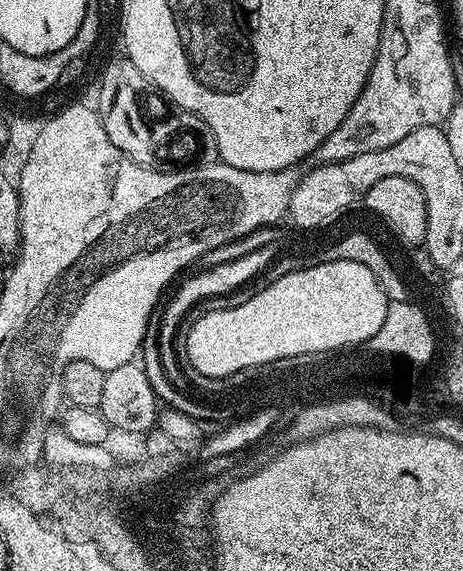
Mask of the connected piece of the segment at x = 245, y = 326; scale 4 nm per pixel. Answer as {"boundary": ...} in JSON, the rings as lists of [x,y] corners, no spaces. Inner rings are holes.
{"boundary":[[[354,260],[316,262],[311,265],[305,270],[304,267],[298,268],[282,276],[282,280],[274,280],[274,284],[257,290],[254,296],[250,296],[250,300],[246,300],[246,304],[215,310],[193,322],[184,340],[189,363],[204,376],[226,377],[239,370],[276,362],[280,358],[343,351],[348,346],[356,346],[359,342],[364,344],[372,339],[374,332],[382,328],[382,320],[386,320],[389,304],[374,272],[370,272],[366,264],[354,264]]]}

